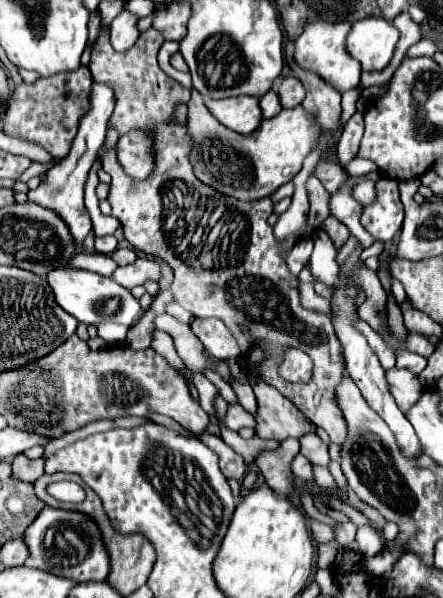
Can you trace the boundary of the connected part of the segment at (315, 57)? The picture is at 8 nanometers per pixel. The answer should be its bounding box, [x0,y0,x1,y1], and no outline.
[294,19,360,91]

